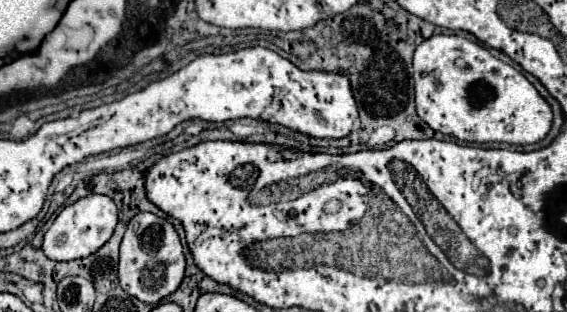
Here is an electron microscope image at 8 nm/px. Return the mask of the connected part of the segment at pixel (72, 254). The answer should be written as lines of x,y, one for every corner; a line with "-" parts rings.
88,195
72,205
66,205
44,233
44,255
52,261
72,261
96,253
114,233
118,223
118,209
106,195

